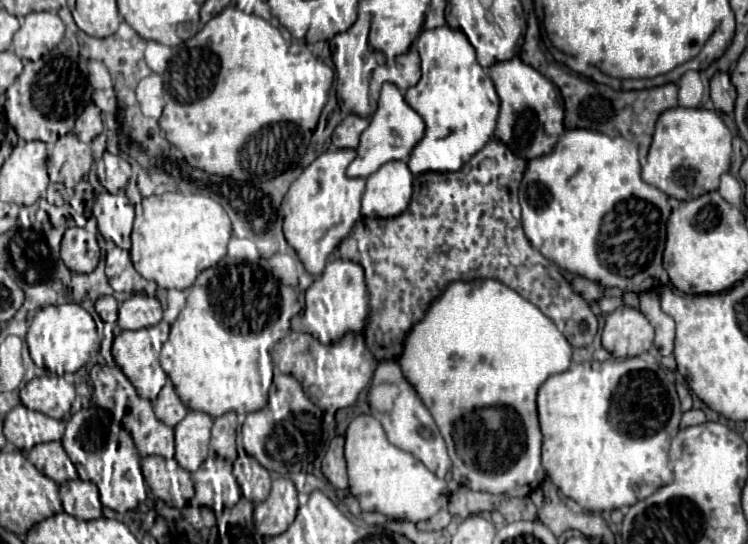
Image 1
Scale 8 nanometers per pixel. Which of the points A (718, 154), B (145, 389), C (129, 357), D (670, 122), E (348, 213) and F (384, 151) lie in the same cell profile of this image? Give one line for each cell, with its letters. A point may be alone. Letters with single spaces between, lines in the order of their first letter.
A D
B C
E
F

